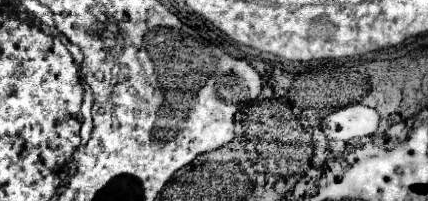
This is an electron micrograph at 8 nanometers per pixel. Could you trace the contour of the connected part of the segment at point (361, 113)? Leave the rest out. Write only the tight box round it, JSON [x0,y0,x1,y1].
[322,104,380,140]

